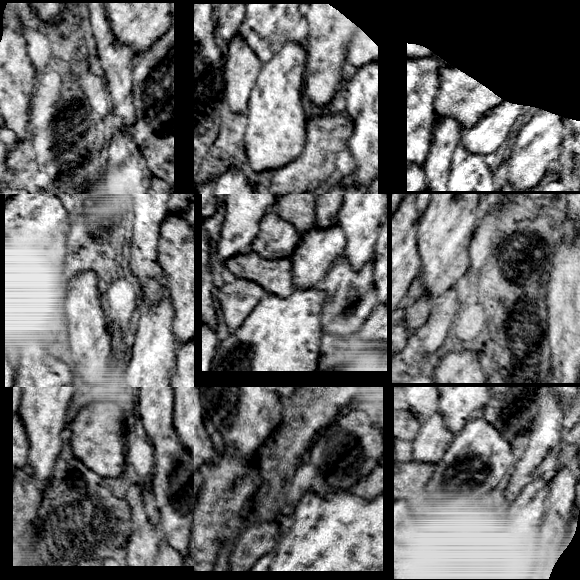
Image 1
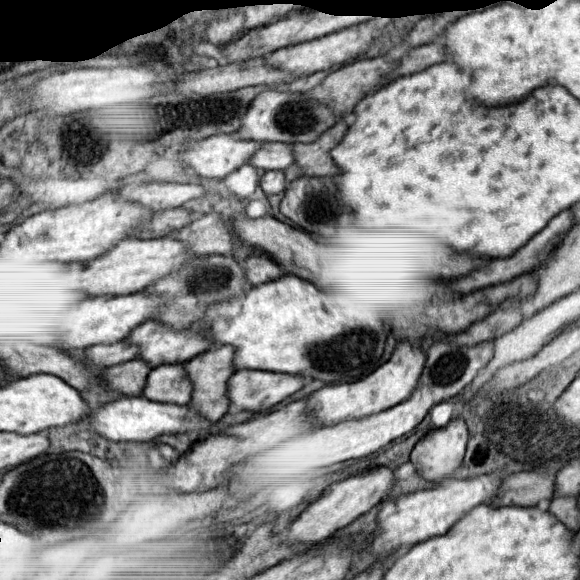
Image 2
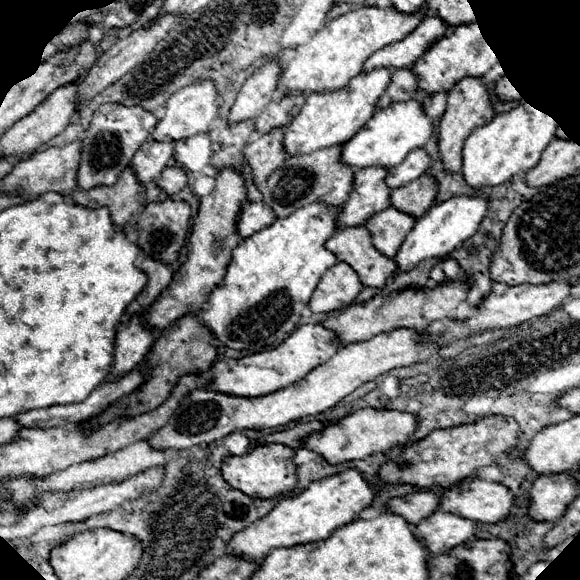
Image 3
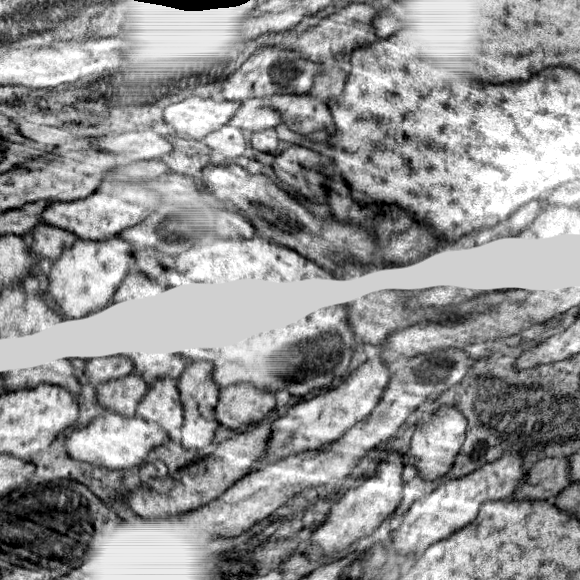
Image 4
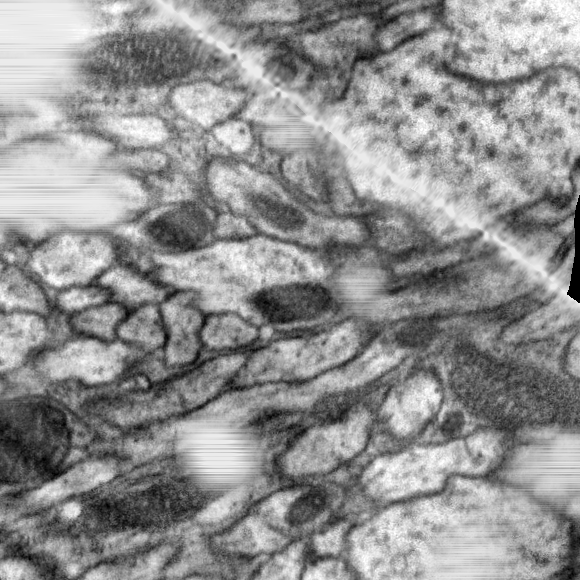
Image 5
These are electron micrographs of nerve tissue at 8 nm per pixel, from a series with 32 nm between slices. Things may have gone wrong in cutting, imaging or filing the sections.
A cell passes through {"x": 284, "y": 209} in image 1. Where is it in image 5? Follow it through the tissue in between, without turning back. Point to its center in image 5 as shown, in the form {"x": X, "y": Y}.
{"x": 100, "y": 323}

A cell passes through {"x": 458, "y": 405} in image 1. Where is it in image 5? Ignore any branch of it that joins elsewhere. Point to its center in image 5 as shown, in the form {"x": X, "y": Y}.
{"x": 204, "y": 104}

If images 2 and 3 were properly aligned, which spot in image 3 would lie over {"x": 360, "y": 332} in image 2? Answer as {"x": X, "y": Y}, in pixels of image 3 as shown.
{"x": 234, "y": 323}

